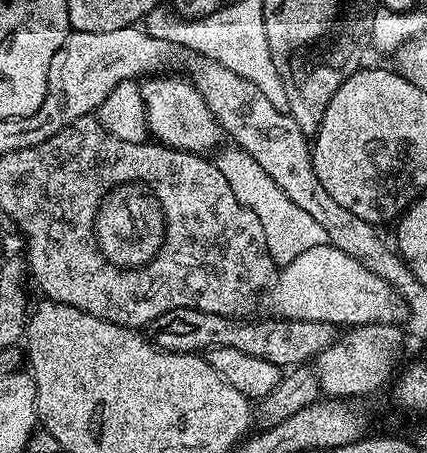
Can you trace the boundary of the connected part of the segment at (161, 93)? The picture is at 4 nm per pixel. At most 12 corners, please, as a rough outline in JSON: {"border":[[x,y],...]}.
{"border":[[187,77],[141,85],[157,143],[202,155],[222,127]]}

